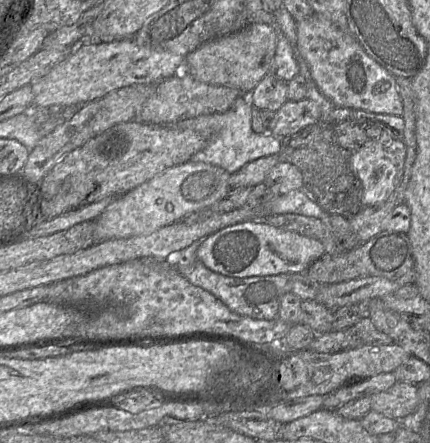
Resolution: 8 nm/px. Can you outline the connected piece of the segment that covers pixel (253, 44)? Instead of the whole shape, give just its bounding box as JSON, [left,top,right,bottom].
[185,23,277,95]

